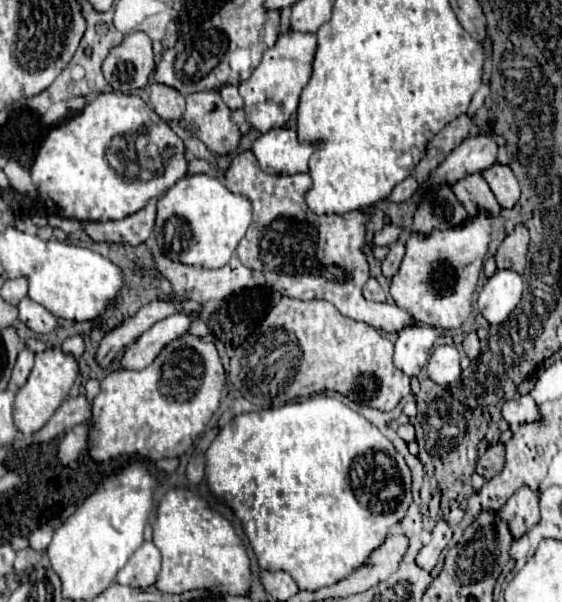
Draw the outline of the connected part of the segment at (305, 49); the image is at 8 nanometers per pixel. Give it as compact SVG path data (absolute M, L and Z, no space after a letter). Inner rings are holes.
M300 31L280 33L274 47L264 51L262 61L254 69L250 79L238 85L238 91L242 93L244 99L246 117L254 129L268 133L270 129L286 125L286 121L298 107L298 97L302 89L310 81L316 47L318 47L318 37L314 33L300 33Z

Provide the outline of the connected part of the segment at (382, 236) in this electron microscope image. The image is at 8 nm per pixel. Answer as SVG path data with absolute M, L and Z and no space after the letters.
M386 225L382 231L378 231L374 237L372 237L372 247L378 247L378 245L392 245L400 235L400 227L396 225Z

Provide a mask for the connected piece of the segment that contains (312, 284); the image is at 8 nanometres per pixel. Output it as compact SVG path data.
M252 151L234 157L224 185L252 203L252 223L236 253L242 265L264 273L270 289L302 301L326 299L342 315L386 333L400 333L414 325L412 315L398 305L370 303L362 297L362 275L370 275L368 261L362 253L366 235L366 217L362 211L318 217L304 203L304 193L312 185L310 175L268 175L260 169Z

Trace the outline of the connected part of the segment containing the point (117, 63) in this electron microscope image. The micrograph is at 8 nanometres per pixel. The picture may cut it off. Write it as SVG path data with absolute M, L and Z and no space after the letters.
M130 33L122 45L104 59L102 73L114 91L132 93L144 89L154 71L152 41L146 33Z

